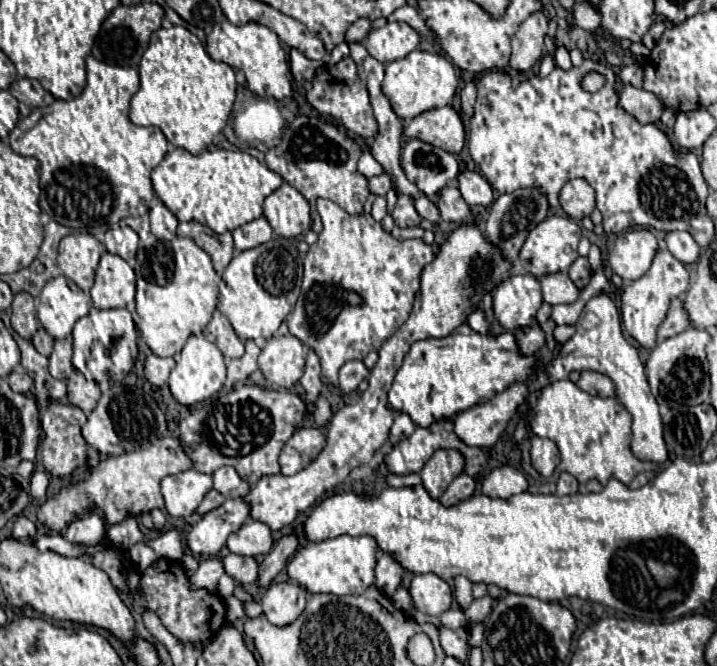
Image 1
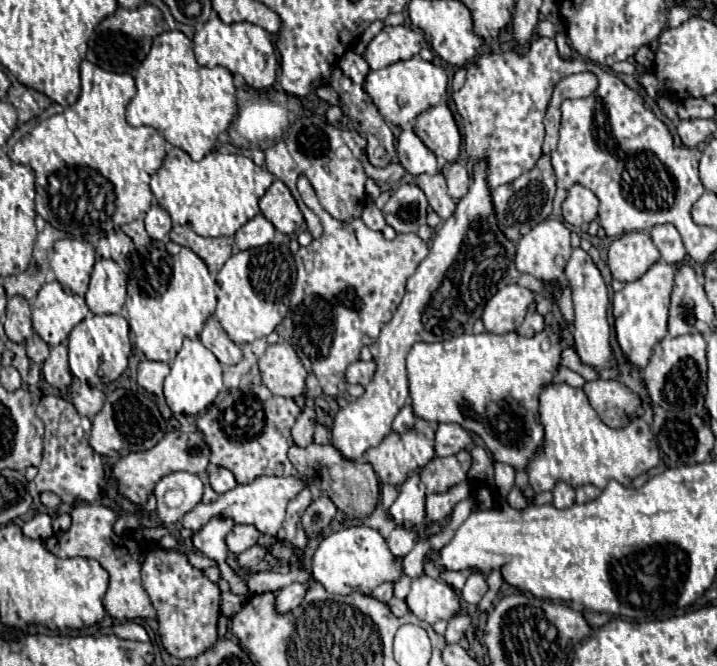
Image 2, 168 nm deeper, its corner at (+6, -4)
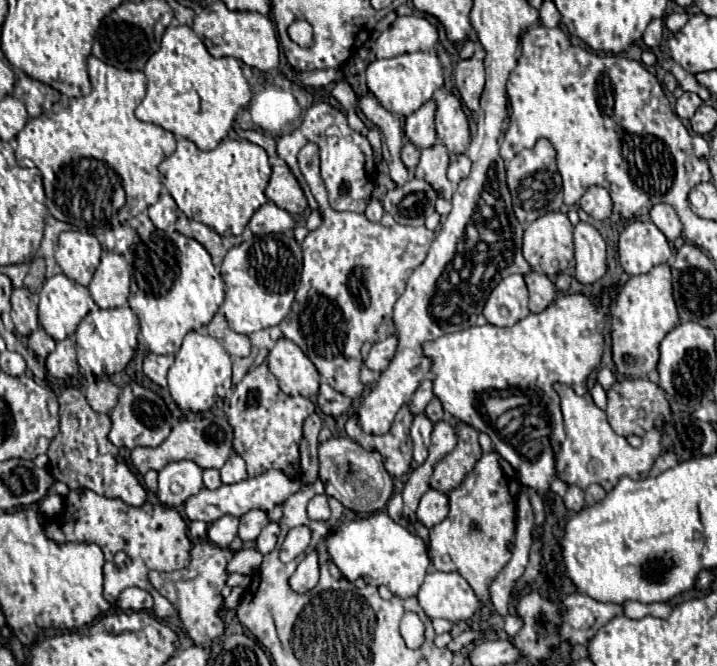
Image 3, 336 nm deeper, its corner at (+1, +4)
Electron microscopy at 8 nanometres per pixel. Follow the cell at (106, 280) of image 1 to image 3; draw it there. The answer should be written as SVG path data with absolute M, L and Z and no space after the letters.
M104 252L88 290L100 308L126 306L131 276L132 272L124 256L118 252Z

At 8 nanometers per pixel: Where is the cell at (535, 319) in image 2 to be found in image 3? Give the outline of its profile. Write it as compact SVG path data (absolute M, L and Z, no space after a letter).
M530 272L524 278L526 278L526 286L530 290L530 312L538 314L538 312L546 310L554 302L554 296L556 296L556 288L550 282L550 278L544 274L536 274L536 272Z

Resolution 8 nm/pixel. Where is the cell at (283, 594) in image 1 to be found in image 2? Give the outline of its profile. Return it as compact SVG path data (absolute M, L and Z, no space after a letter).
M293 582L293 584L285 586L285 588L281 588L279 594L277 594L277 602L275 602L277 612L285 614L285 612L297 608L303 602L305 592L307 592L307 588L303 584L299 584L299 582Z

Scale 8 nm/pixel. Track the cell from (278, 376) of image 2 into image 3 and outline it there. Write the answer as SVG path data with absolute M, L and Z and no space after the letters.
M288 338L276 340L268 354L268 368L278 378L284 394L314 396L318 394L320 374L306 354Z

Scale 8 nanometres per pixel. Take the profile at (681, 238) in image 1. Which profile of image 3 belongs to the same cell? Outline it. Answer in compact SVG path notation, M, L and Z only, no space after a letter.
M656 204L650 210L650 218L662 230L662 234L668 238L668 242L674 242L676 238L682 236L682 222L680 222L676 210L670 208L668 204Z

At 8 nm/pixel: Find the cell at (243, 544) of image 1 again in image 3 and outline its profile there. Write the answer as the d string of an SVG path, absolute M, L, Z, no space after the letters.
M250 510L248 514L244 514L240 518L240 528L238 528L238 536L242 538L242 542L252 542L258 538L260 530L268 524L266 514L262 510Z

